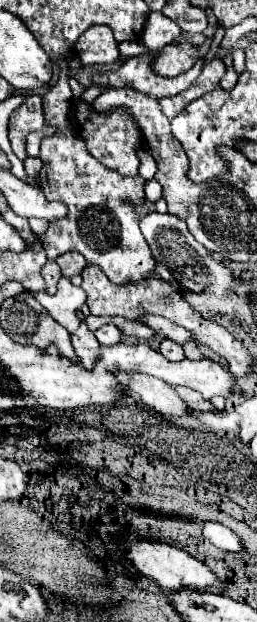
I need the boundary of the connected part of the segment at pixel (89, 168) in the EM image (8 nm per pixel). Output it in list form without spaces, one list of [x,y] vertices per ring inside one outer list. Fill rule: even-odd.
[[[70,131],[44,139],[40,159],[44,161],[44,167],[38,181],[46,199],[62,201],[70,209],[68,219],[62,219],[60,225],[50,223],[42,237],[48,259],[56,259],[66,251],[78,251],[88,263],[100,265],[112,283],[140,281],[154,271],[156,261],[138,227],[140,217],[136,213],[136,205],[144,201],[146,183],[140,175],[124,177],[106,169],[90,155],[90,151],[86,151],[84,139]]]

